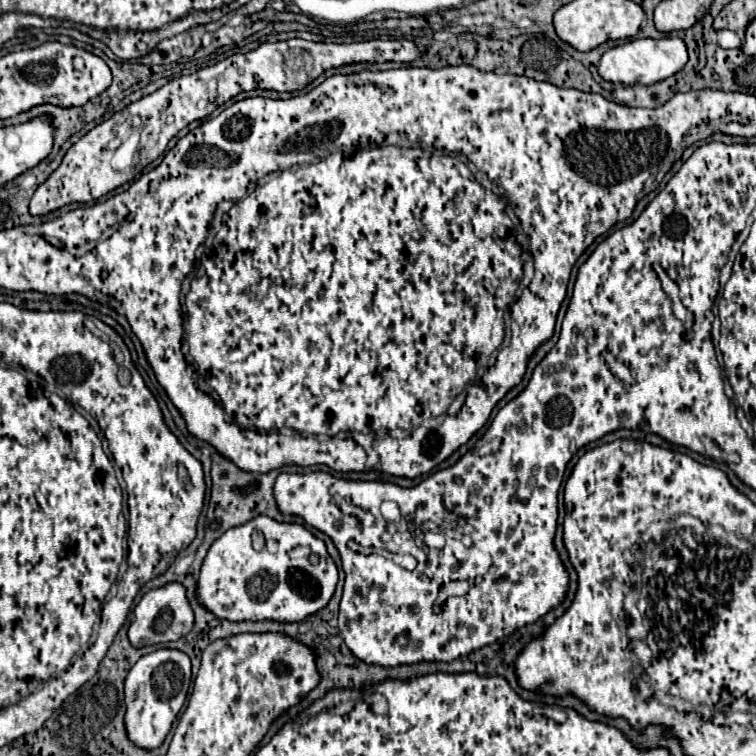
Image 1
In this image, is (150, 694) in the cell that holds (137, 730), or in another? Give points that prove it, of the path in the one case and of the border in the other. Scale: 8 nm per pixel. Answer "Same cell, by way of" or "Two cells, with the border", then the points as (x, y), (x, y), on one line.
Same cell, by way of (140, 729)

